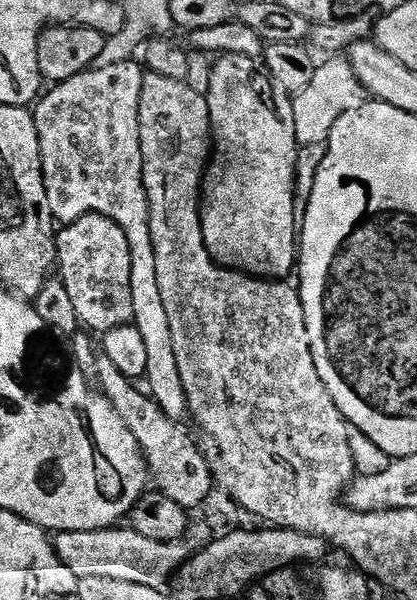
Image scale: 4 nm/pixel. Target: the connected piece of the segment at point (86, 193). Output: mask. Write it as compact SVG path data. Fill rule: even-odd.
M131 61L121 63L120 65L108 65L107 67L93 66L88 71L81 71L76 77L72 77L68 81L51 86L37 100L36 106L33 108L34 125L33 134L38 134L38 155L42 158L40 169L44 173L44 185L48 193L48 205L52 209L55 220L59 224L72 224L85 215L105 215L112 222L122 219L122 215L126 215L126 227L123 229L127 235L128 245L131 247L131 287L132 287L132 305L134 306L133 326L140 329L140 337L144 337L144 346L148 352L148 369L144 376L145 382L150 382L148 386L149 394L154 402L160 405L160 409L175 421L182 421L187 418L188 408L186 406L186 394L184 393L184 385L180 381L180 369L176 365L176 353L172 349L172 333L168 325L168 313L164 313L164 305L160 301L160 285L156 285L156 253L152 245L152 237L146 239L146 230L150 228L150 207L138 207L138 203L142 203L142 198L146 195L134 195L134 191L126 191L126 195L118 195L118 191L114 191L114 187L134 187L134 183L138 183L138 158L142 156L144 149L140 145L140 129L138 128L138 106L140 105L140 93L142 92L142 80L144 78L144 67L141 62ZM118 203L126 203L126 211L118 211Z

